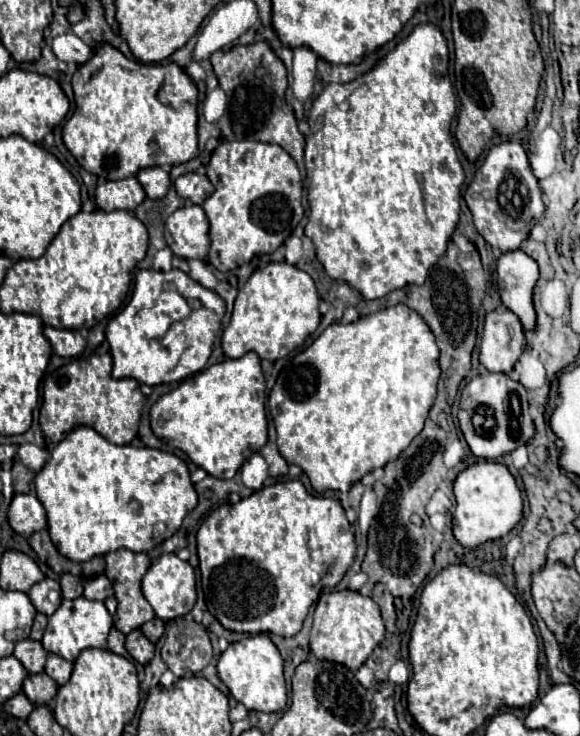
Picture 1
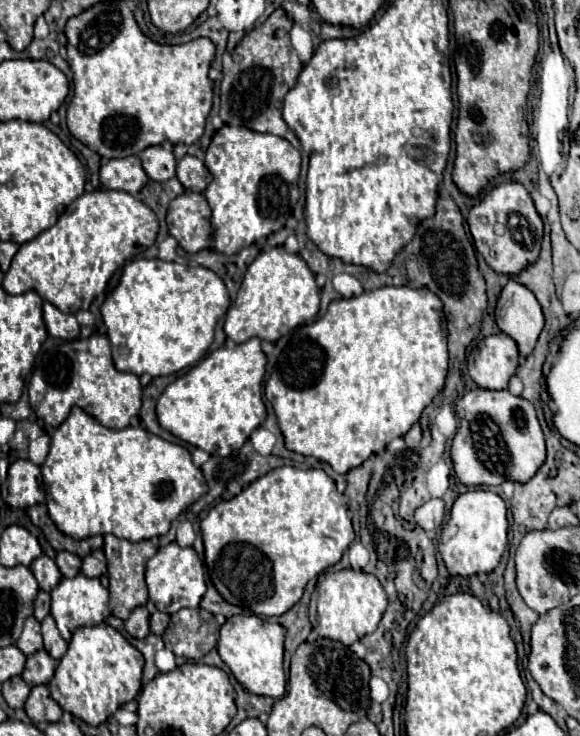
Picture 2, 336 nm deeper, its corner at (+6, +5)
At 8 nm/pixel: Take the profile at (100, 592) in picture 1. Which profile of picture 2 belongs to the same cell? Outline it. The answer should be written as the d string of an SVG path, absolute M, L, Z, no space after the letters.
M94 550L84 558L82 574L86 574L88 578L98 578L98 576L106 574L106 558L104 558L102 550Z

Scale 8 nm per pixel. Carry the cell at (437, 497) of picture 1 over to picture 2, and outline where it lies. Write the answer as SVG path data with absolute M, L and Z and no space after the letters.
M440 498L428 500L416 510L414 518L420 528L424 528L426 532L434 532L444 522L444 502Z

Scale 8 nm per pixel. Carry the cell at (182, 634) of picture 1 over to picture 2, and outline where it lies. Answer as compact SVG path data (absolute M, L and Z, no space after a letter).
M182 608L170 616L170 624L164 632L164 644L176 656L198 662L218 642L220 624L212 614L202 608Z

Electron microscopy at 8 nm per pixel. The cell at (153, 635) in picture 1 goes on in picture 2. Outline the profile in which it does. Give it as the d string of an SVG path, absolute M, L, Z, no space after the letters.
M154 612L154 614L150 616L150 632L152 632L152 634L162 634L162 632L166 630L168 622L170 622L170 616L168 616L168 614L164 614L164 612Z

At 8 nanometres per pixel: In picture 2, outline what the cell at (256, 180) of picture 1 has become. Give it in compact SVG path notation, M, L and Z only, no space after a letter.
M222 126L212 136L204 164L212 174L204 196L212 208L214 250L236 254L286 224L298 202L300 174L300 152L288 140L274 134L260 134L246 126Z

